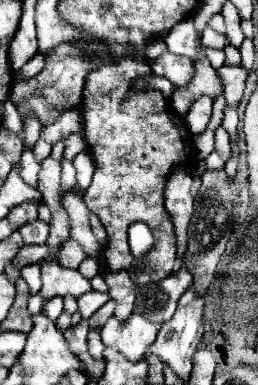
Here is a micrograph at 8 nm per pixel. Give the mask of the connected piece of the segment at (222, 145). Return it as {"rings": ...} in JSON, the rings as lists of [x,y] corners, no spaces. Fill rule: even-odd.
{"rings":[[[220,125],[218,129],[216,129],[216,151],[224,157],[224,161],[230,157],[230,143],[228,143],[228,133],[226,133],[226,129]]]}

